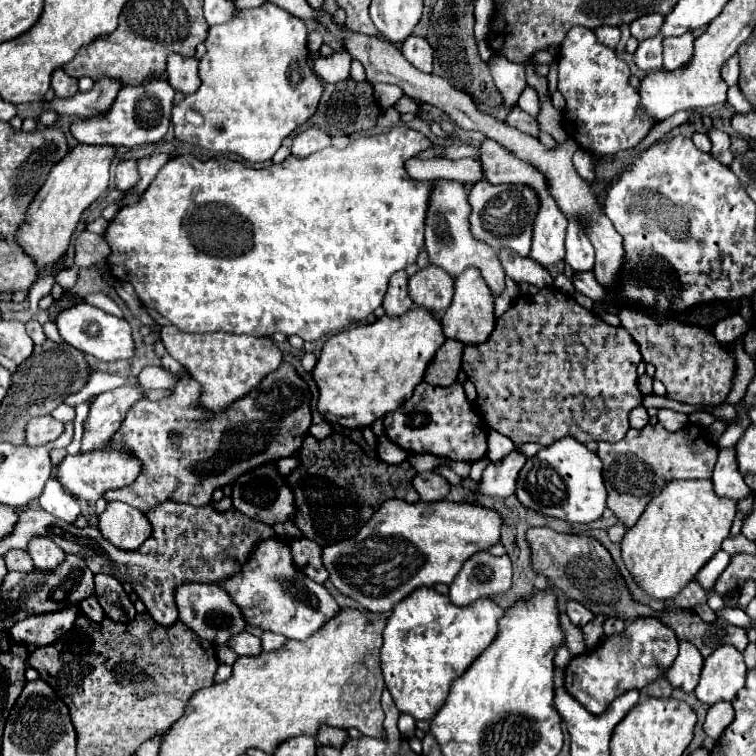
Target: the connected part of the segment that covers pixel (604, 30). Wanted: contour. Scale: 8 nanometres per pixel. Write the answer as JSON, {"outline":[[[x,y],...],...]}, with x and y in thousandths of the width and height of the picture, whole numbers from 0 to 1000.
{"outline":[[[795,34],[795,37],[787,37],[784,45],[790,48],[790,53],[806,63],[813,63],[816,56],[819,56],[819,37],[811,37],[811,34]]]}

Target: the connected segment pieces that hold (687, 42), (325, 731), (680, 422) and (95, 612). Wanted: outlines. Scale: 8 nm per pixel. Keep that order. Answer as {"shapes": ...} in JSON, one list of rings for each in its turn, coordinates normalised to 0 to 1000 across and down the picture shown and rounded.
{"shapes":[[[[909,42],[903,48],[888,48],[877,53],[877,90],[896,93],[911,82],[917,74],[917,45]]],[[[425,960],[422,971],[419,971],[419,981],[422,981],[422,984],[427,984],[427,987],[440,987],[440,989],[451,989],[459,976],[462,976],[459,966],[454,966],[454,963],[440,963],[440,960]]],[[[874,540],[872,548],[869,548],[869,556],[888,571],[896,571],[901,569],[909,558],[911,558],[911,550],[909,548],[901,548],[901,545],[893,545],[893,542],[885,542],[885,540]]],[[[118,788],[118,791],[112,791],[112,794],[107,796],[107,812],[115,815],[120,823],[128,823],[128,825],[139,817],[139,810],[136,810],[136,804],[131,802],[131,796],[128,796],[126,788]]]]}

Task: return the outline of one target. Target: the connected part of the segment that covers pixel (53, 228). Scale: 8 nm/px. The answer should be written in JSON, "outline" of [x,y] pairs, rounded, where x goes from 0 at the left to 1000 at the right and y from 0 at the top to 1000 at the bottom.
{"outline":[[[104,190],[75,220],[70,220],[65,235],[44,262],[44,270],[38,270],[33,296],[22,304],[22,323],[28,323],[28,331],[36,333],[46,354],[54,357],[89,333],[107,283],[142,251],[142,230],[149,206],[152,201],[147,193]]]}

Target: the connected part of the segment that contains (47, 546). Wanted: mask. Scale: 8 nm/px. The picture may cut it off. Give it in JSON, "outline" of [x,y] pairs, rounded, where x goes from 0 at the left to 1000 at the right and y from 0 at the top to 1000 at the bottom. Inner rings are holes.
{"outline":[[[44,709],[36,730],[41,733],[46,751],[49,754],[73,754],[75,746],[86,738],[86,730],[81,730],[81,725],[75,725],[75,720],[70,720],[70,714],[60,712],[60,709]]]}

